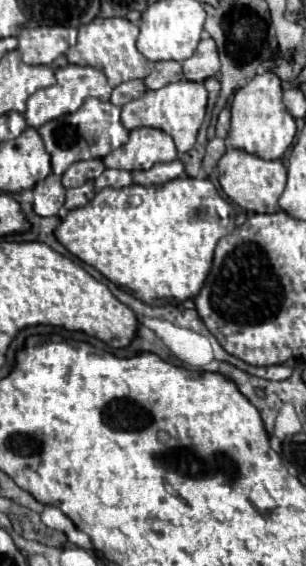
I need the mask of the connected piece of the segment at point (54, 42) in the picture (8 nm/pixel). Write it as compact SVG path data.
M61 25L23 27L19 33L19 53L27 65L51 65L67 49L67 29Z

